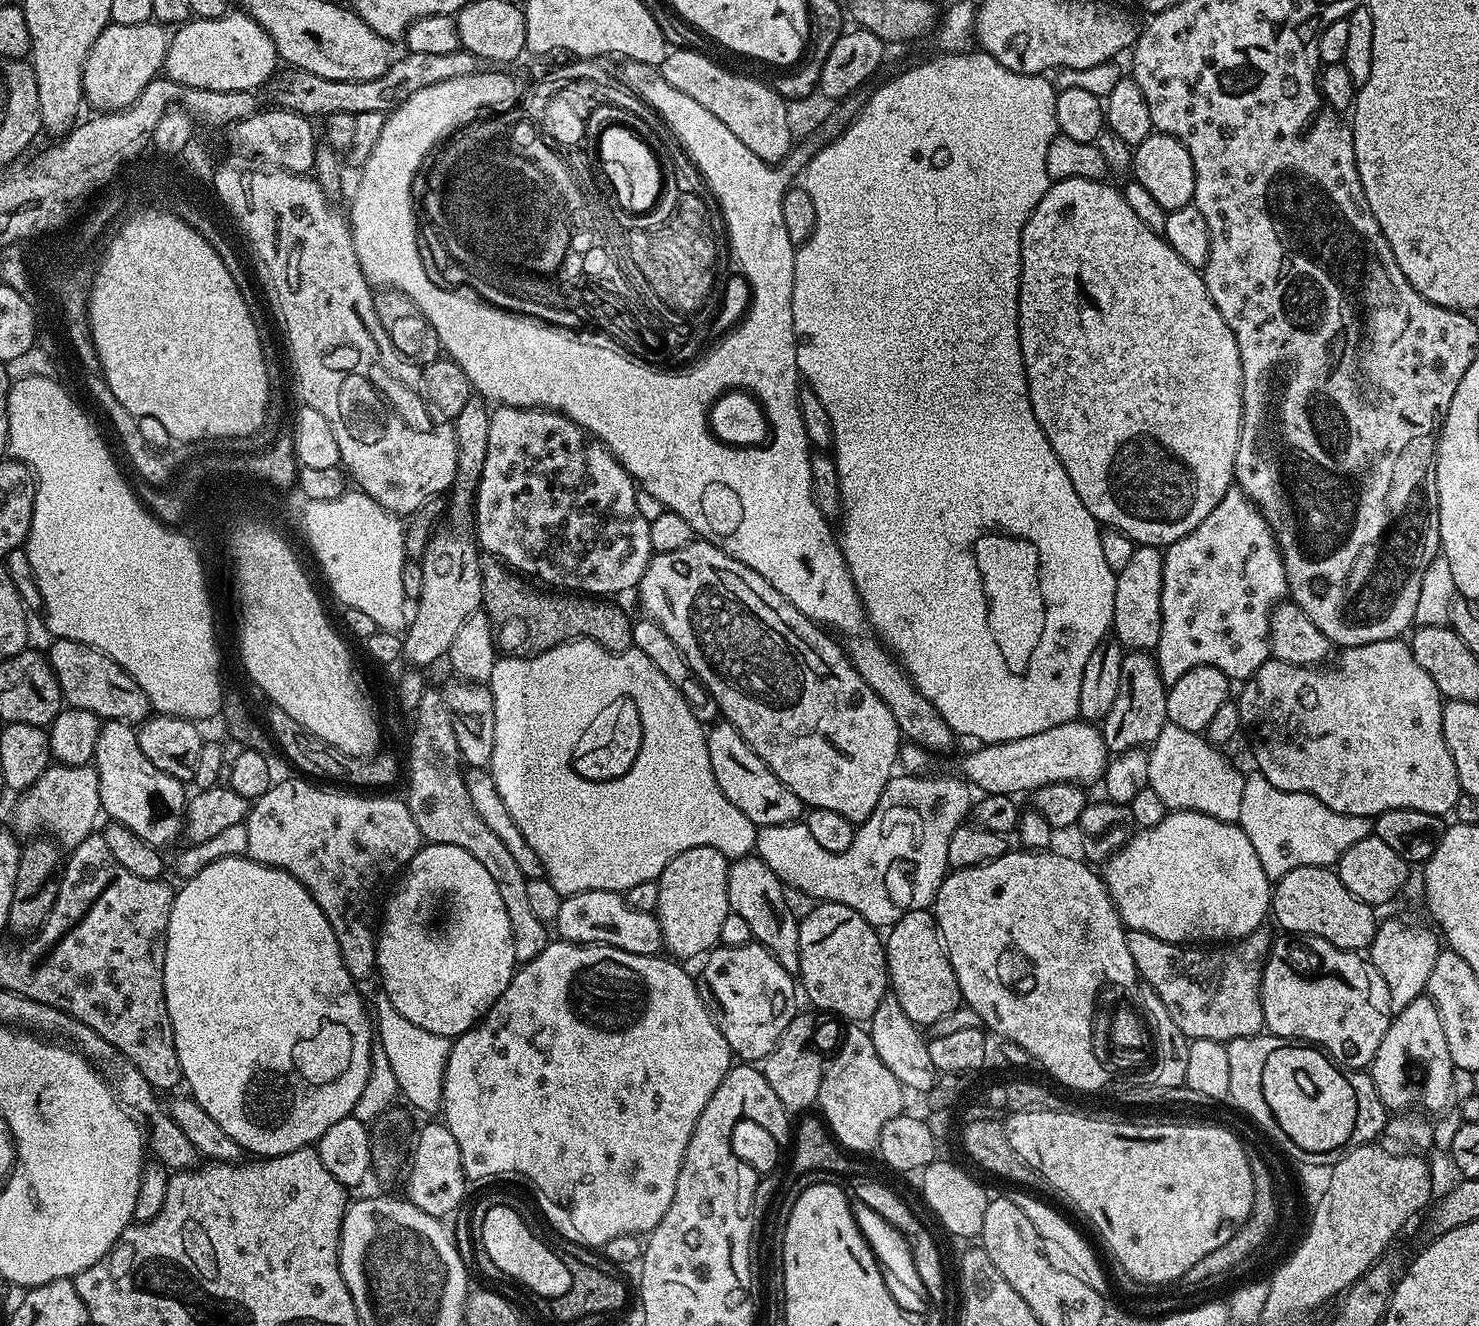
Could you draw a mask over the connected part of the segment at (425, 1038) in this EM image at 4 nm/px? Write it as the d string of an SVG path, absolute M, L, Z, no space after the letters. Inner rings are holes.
M377 1019L374 1032L378 1037L378 1047L385 1051L394 1070L399 1095L408 1099L420 1112L439 1113L444 1103L444 1075L452 1040L442 1034L430 1034L430 1030L422 1030L422 1026L414 1026L414 1022L409 1020L391 1019Z

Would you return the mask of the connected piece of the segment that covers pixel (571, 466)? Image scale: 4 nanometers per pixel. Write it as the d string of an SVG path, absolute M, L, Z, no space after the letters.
M500 406L491 413L489 422L490 434L486 460L477 484L474 503L474 522L476 520L474 536L479 547L487 555L496 557L517 573L528 578L535 578L541 585L551 586L556 590L571 590L573 593L587 594L593 598L616 598L619 592L628 592L631 588L633 591L639 585L642 574L648 563L652 561L654 553L650 546L649 517L644 516L639 502L636 501L638 485L627 470L616 461L615 454L605 444L601 444L592 433L575 424L570 417L563 416L560 412L549 412L547 408Z

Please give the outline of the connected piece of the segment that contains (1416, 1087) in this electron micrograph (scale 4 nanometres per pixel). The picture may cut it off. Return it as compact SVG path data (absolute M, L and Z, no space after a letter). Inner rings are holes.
M1422 995L1395 1015L1391 1017L1382 1046L1378 1046L1370 1065L1370 1075L1380 1100L1385 1109L1396 1114L1409 1110L1423 1110L1428 1114L1440 1112L1452 1096L1454 1067L1439 1010L1431 998Z

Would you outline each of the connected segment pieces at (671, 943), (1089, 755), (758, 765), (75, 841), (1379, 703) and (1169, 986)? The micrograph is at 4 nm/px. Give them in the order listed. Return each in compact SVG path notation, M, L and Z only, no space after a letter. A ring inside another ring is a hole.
M694 846L690 850L682 850L682 854L675 856L662 870L658 880L658 906L654 915L662 930L664 948L672 951L673 953L669 953L673 957L681 961L688 960L691 956L703 957L721 943L722 922L725 921L730 911L728 906L729 867L728 857L723 856L716 848Z
M1077 718L1042 734L1030 734L1030 738L976 746L964 760L962 776L973 789L981 788L981 793L1015 797L1016 792L1031 794L1042 786L1058 782L1081 786L1089 786L1095 780L1097 783L1109 759L1103 731L1095 723Z
M716 722L707 729L708 749L710 750L710 770L718 782L718 790L750 818L750 822L759 827L776 824L790 824L799 821L802 816L800 799L772 773L770 766L754 754L754 750L736 732L733 724Z
M53 763L40 775L38 782L19 793L17 800L20 801L12 812L11 827L21 837L32 838L44 833L68 850L77 848L87 836L93 835L97 831L96 819L102 816L100 783L92 764L70 766Z
M1400 638L1346 648L1339 654L1341 655L1340 661L1333 668L1292 665L1290 662L1269 658L1250 679L1243 681L1241 688L1244 689L1238 697L1240 722L1247 731L1248 728L1252 731L1252 752L1256 755L1255 767L1278 790L1305 792L1318 798L1318 802L1330 806L1330 810L1338 814L1375 818L1386 810L1409 808L1410 810L1422 810L1426 814L1434 814L1441 818L1447 817L1462 795L1462 789L1458 770L1454 766L1454 758L1446 746L1446 738L1442 730L1442 710L1445 701L1440 695L1438 686L1434 686L1434 678L1430 678L1430 674L1426 674L1426 670L1418 666L1418 658L1414 658L1411 647Z
M1261 930L1251 932L1243 940L1212 946L1209 952L1203 952L1200 946L1184 947L1145 932L1128 932L1130 958L1134 958L1137 977L1162 998L1162 1006L1174 1018L1174 1026L1189 1041L1227 1042L1265 1031L1260 983L1273 939L1273 933Z

